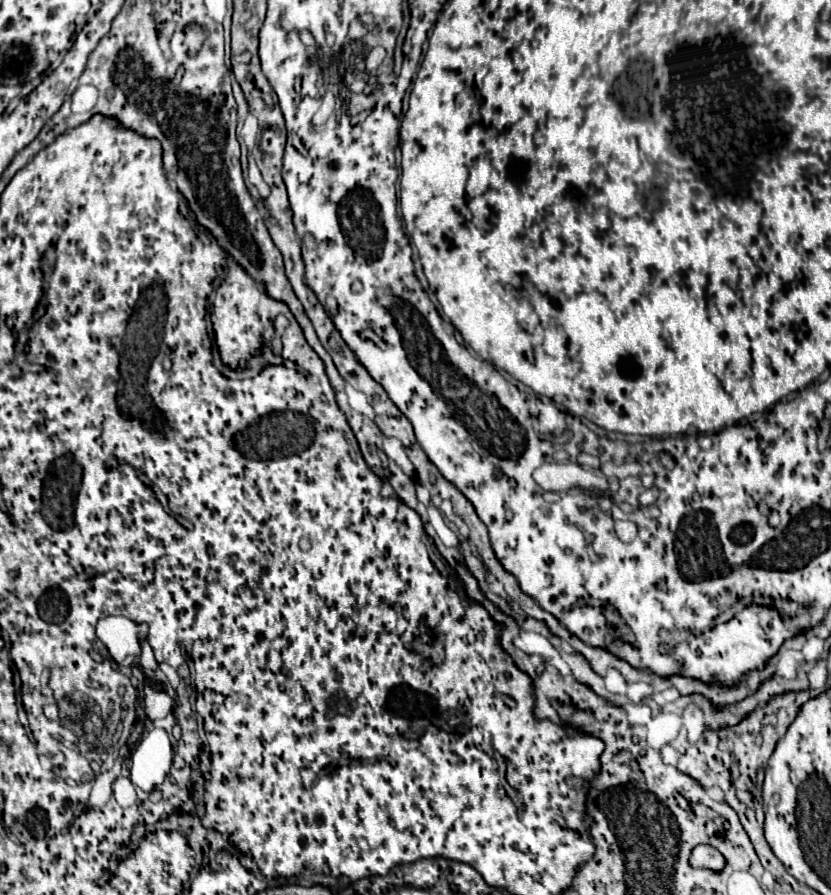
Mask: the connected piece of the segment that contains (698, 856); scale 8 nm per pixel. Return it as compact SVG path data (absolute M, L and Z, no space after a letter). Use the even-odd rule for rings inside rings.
M702 844L702 846L696 846L696 848L692 850L690 864L692 864L694 868L708 868L708 870L712 870L712 872L722 872L726 860L724 860L724 856L720 856L720 852L718 852L716 848Z

